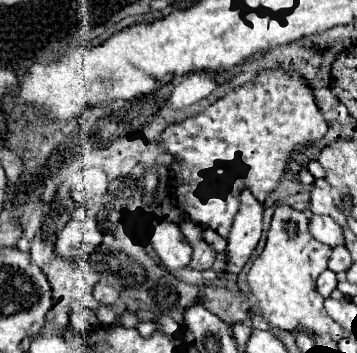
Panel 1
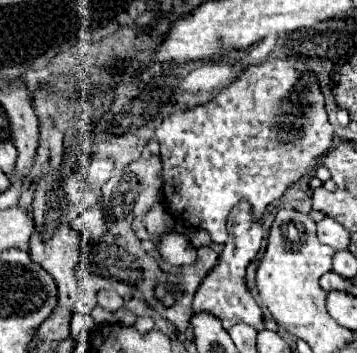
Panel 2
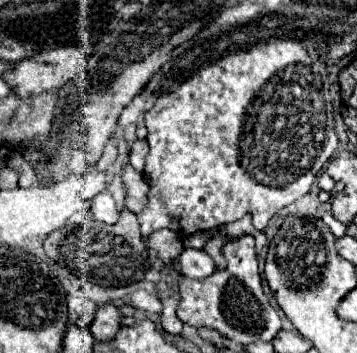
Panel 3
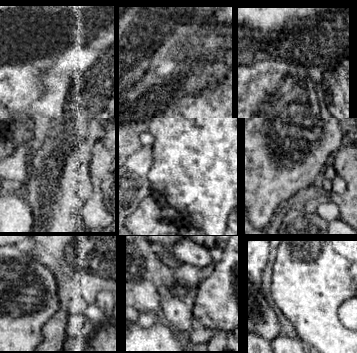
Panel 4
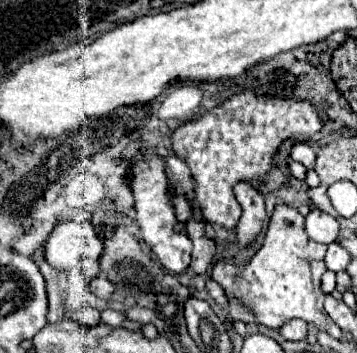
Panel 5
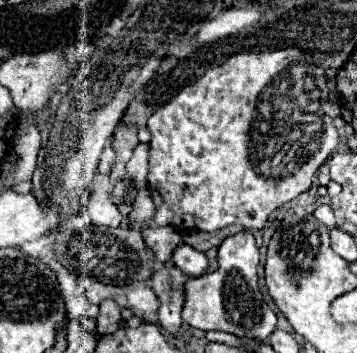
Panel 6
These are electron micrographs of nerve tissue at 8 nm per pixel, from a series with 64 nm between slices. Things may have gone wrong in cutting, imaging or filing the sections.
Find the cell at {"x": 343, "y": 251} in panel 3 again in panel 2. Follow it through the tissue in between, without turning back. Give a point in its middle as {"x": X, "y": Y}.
{"x": 330, "y": 232}

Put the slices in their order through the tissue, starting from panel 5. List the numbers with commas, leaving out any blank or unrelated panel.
5, 1, 2, 4, 6, 3

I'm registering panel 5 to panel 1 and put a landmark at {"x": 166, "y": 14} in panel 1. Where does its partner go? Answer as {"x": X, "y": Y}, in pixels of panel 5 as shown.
{"x": 166, "y": 14}

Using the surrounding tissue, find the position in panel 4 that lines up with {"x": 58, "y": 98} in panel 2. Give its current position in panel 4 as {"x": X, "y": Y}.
{"x": 52, "y": 104}

